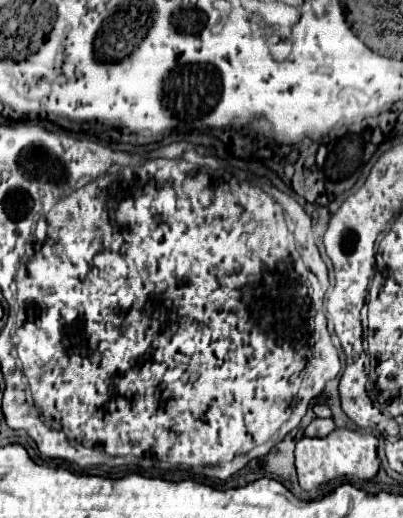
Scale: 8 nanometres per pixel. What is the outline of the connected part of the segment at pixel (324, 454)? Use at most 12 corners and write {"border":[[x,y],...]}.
{"border":[[335,429],[295,447],[299,485],[373,479],[377,437]]}

